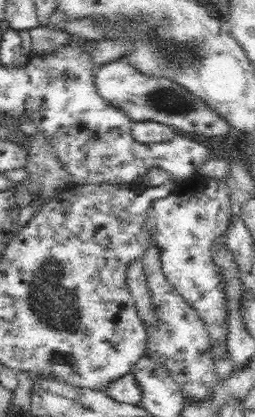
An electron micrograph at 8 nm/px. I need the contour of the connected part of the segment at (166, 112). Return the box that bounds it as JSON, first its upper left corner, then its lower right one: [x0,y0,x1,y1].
[94,57,231,138]

